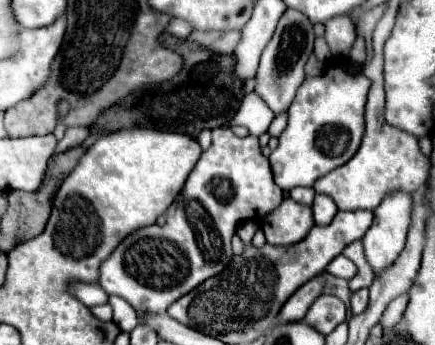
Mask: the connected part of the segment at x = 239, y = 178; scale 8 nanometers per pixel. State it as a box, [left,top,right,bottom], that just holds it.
[99,126,315,314]

